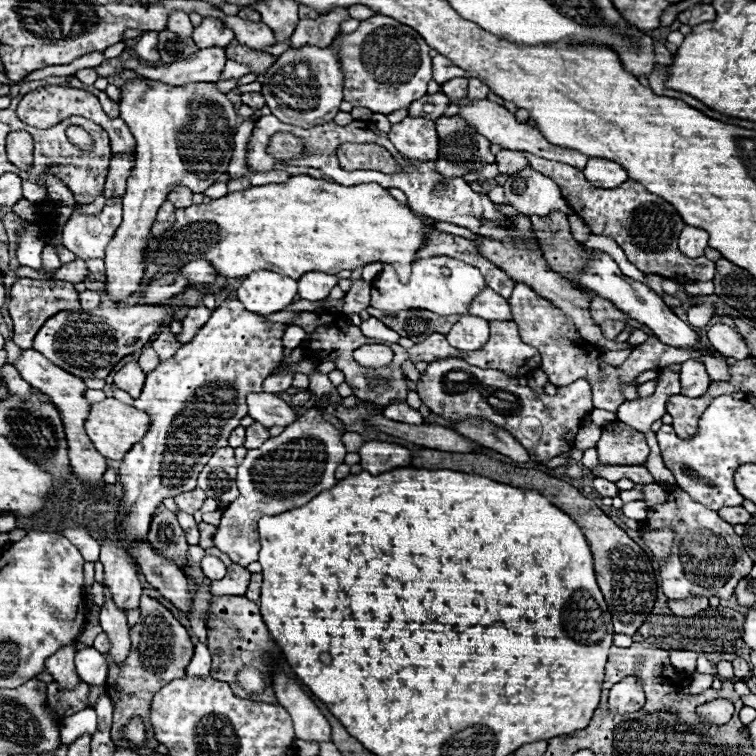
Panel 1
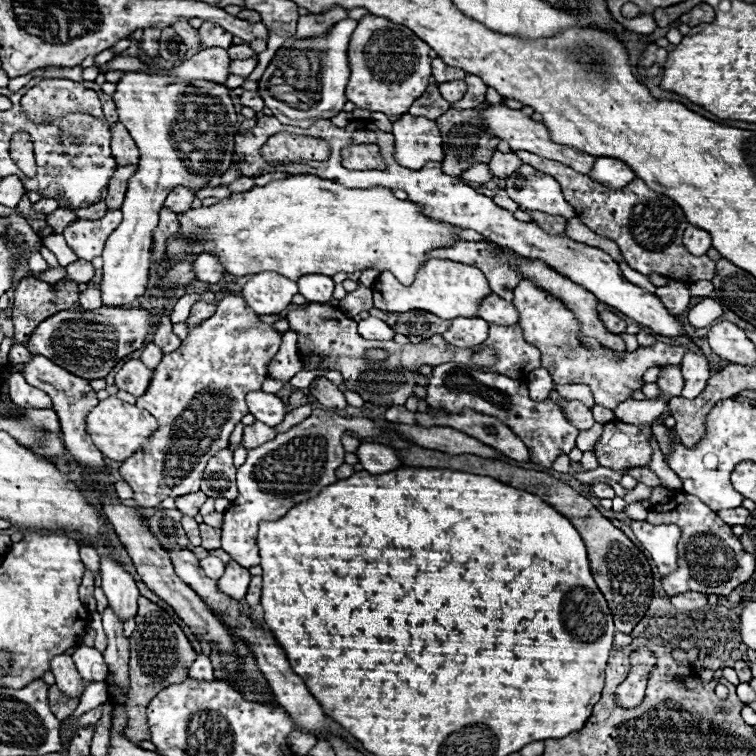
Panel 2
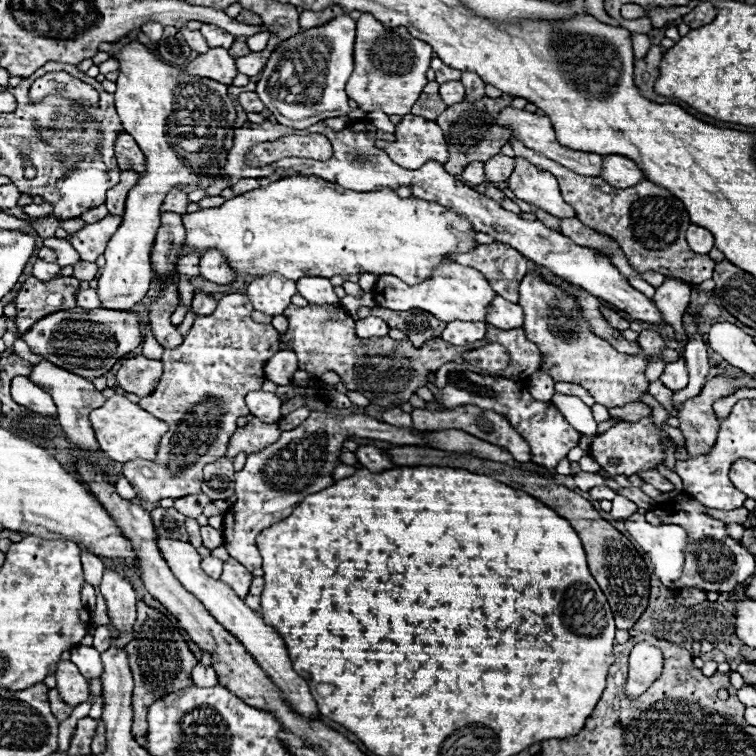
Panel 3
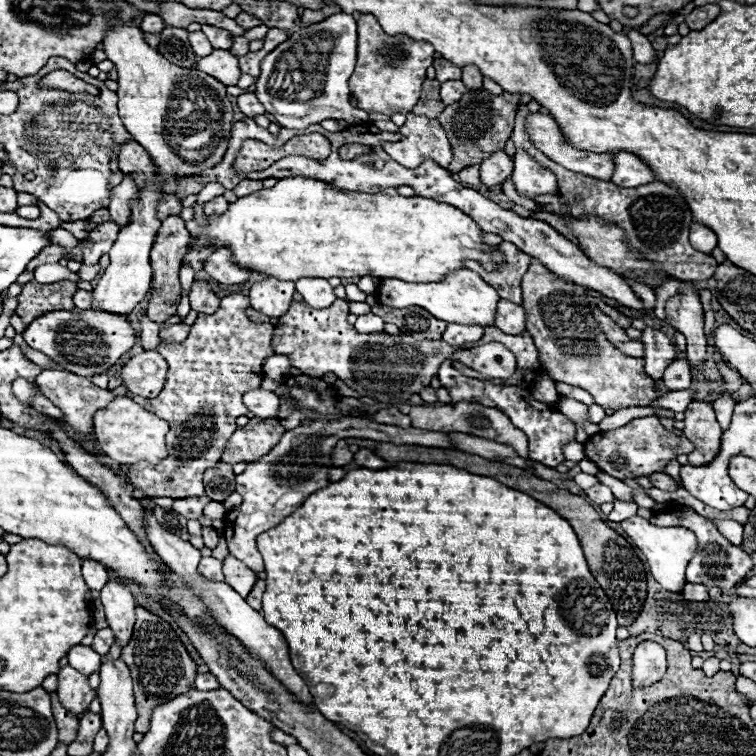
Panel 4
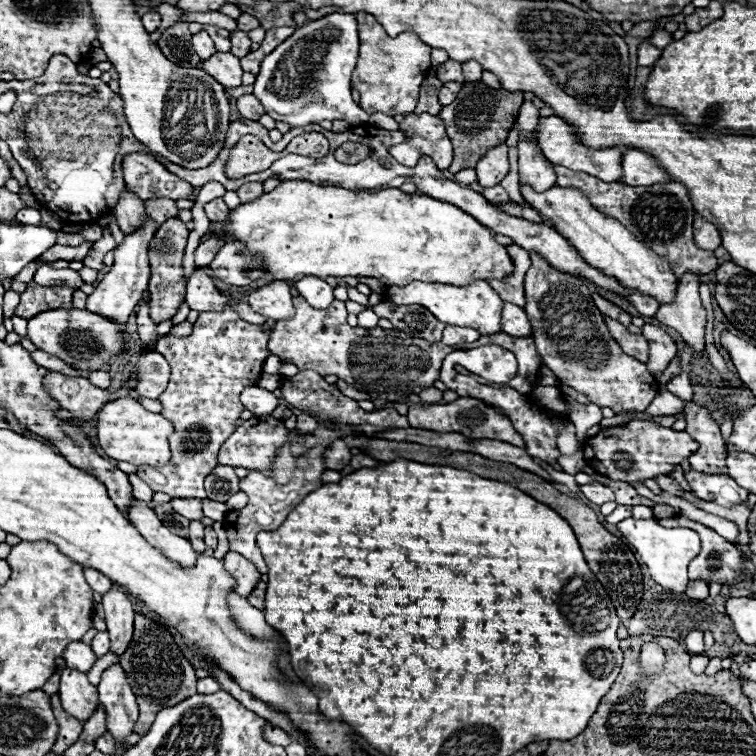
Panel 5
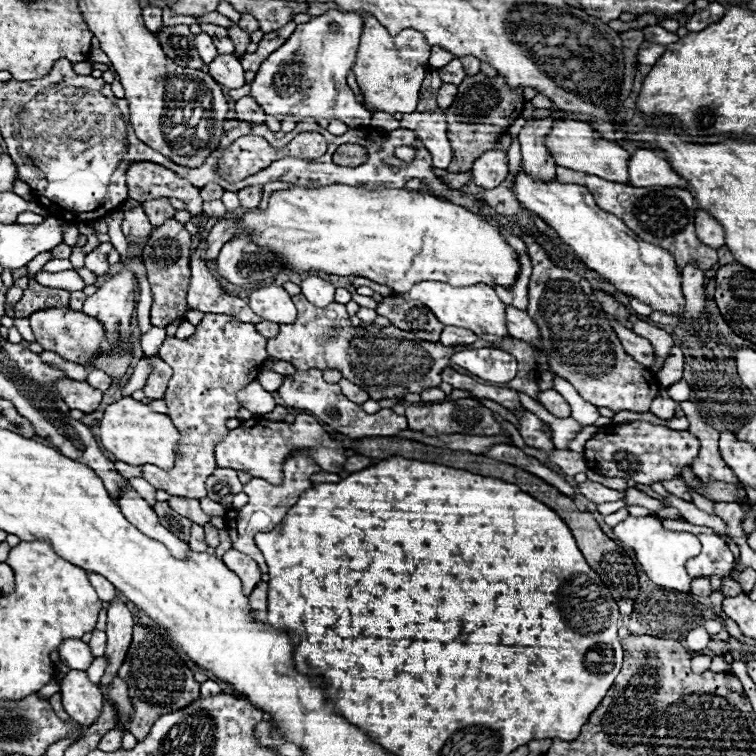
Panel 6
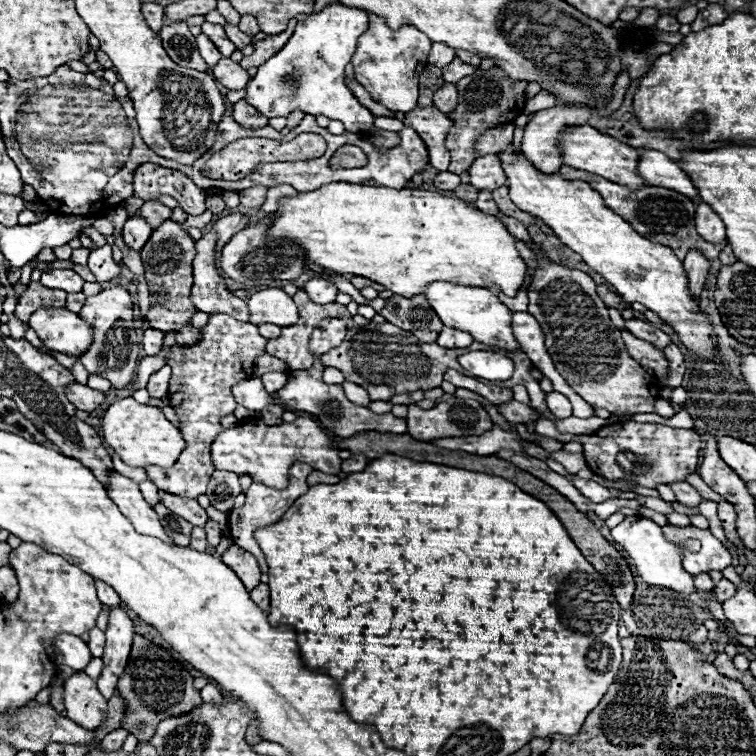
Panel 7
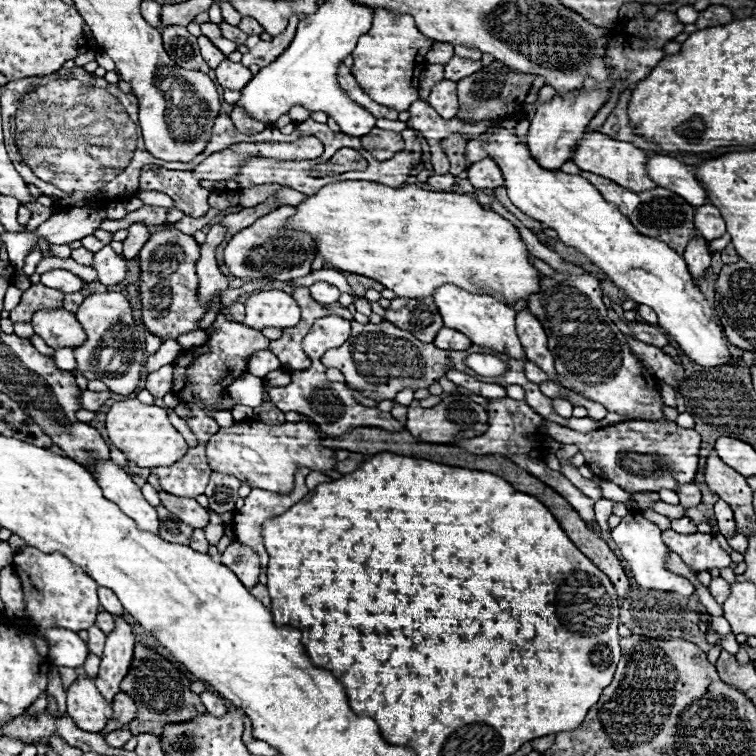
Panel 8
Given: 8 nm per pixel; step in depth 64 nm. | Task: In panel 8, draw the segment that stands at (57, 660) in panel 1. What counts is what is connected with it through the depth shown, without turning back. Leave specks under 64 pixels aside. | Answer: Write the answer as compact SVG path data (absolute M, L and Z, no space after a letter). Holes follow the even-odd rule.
M78 678L68 688L68 716L84 728L84 732L102 732L104 724L112 718L110 704L102 698L90 678Z

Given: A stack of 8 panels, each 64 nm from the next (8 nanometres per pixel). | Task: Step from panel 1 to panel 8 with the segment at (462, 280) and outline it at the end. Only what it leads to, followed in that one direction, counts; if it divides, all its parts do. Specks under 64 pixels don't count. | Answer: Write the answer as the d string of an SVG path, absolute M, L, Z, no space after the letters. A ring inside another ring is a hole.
M446 284L440 286L434 294L434 302L440 308L440 314L444 318L446 328L464 332L472 344L476 346L486 346L492 348L500 354L508 354L514 360L526 360L526 352L518 340L518 332L516 332L516 310L512 310L510 306L494 300L492 296L480 296L480 294L470 294L466 290L460 290L458 286Z

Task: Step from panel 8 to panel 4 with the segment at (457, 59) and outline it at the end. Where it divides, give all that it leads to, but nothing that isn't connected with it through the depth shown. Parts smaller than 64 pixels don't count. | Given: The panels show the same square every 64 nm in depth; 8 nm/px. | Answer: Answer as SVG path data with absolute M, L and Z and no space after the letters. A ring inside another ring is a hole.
M434 60L434 68L436 68L436 80L440 82L460 80L460 68L456 68L454 64L448 64L446 60Z

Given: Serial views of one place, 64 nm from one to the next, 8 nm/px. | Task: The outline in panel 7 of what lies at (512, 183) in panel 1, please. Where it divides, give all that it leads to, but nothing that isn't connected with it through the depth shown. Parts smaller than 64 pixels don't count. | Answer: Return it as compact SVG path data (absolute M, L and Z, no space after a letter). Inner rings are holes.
M554 104L548 110L538 110L534 118L526 124L524 140L522 140L522 154L544 174L554 174L560 170L560 134L566 128L574 128L580 124L586 124L590 116L594 114L594 108L588 108L584 104Z

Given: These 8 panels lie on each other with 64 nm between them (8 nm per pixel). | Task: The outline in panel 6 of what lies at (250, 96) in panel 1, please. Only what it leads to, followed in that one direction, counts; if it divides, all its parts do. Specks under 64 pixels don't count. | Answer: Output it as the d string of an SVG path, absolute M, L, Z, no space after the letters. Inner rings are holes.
M244 96L236 102L236 118L250 122L250 124L264 124L266 122L266 114L250 96Z

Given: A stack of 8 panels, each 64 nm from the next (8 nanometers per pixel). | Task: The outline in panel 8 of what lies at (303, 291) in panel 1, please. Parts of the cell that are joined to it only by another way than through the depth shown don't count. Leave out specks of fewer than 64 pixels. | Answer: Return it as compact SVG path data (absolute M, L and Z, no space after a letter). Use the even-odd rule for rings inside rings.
M316 282L316 284L312 284L312 286L310 286L310 292L312 292L312 298L314 298L316 302L324 304L324 306L338 302L338 298L340 298L340 294L342 294L336 286L332 286L332 284L328 284L328 282Z

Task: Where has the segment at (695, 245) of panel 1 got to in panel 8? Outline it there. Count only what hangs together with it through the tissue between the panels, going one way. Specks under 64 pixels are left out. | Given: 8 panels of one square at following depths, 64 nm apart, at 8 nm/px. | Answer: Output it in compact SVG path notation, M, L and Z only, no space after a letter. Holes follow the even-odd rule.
M704 204L702 208L698 208L694 216L694 224L706 240L716 240L726 232L724 218L720 216L720 210L714 204Z

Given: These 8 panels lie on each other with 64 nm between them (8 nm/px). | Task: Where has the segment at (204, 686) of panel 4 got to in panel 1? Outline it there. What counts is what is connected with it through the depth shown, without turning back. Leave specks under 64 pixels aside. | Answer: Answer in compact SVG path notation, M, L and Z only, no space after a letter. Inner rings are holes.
M196 644L194 658L186 668L186 676L208 676L210 674L210 652L204 644Z

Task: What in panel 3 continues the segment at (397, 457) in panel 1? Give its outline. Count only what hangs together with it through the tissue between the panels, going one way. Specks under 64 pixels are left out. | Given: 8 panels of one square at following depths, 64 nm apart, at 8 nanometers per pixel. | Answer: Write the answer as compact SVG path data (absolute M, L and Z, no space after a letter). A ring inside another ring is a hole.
M360 446L356 450L356 458L364 468L368 468L372 472L382 472L382 470L394 468L394 464L388 460L388 456L376 446Z

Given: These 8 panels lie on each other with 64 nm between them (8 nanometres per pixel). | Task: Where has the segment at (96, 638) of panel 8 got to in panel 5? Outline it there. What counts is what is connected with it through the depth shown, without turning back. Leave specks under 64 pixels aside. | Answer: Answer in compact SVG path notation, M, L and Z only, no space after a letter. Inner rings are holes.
M98 632L92 640L92 650L96 656L104 656L108 650L110 650L110 638L108 638L108 632Z

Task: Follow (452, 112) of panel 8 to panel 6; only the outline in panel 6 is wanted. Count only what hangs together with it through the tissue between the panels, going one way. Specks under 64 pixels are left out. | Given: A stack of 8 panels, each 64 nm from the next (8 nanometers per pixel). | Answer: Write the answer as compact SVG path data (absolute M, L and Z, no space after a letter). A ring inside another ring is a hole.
M444 84L440 90L438 90L438 108L444 110L444 108L450 108L452 102L456 98L456 86L454 84Z

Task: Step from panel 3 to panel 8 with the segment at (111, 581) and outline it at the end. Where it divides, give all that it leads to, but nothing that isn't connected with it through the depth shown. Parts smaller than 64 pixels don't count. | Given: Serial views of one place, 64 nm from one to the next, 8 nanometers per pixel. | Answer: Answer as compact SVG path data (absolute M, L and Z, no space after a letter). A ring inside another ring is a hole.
M116 618L116 630L106 638L100 670L94 678L98 690L108 702L112 702L114 696L120 692L120 680L128 674L134 644L136 640L130 624L124 618Z

